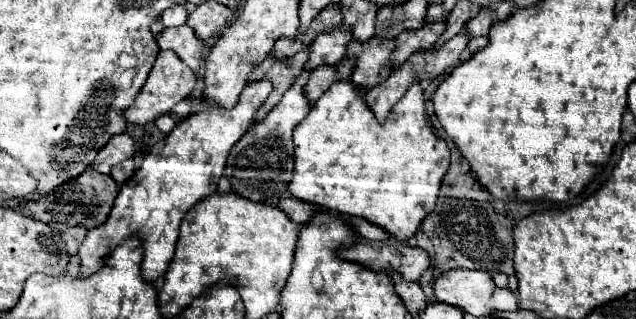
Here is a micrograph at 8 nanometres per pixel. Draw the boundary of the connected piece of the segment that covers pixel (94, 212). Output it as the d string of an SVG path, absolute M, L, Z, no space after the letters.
M87 166L83 174L69 178L65 184L61 184L53 192L45 194L43 200L25 202L25 208L19 208L19 212L29 218L35 218L39 222L45 222L47 226L51 226L57 232L63 232L71 226L83 226L83 228L91 230L91 228L101 226L107 220L117 192L119 192L119 184L109 174L95 172L93 166Z

